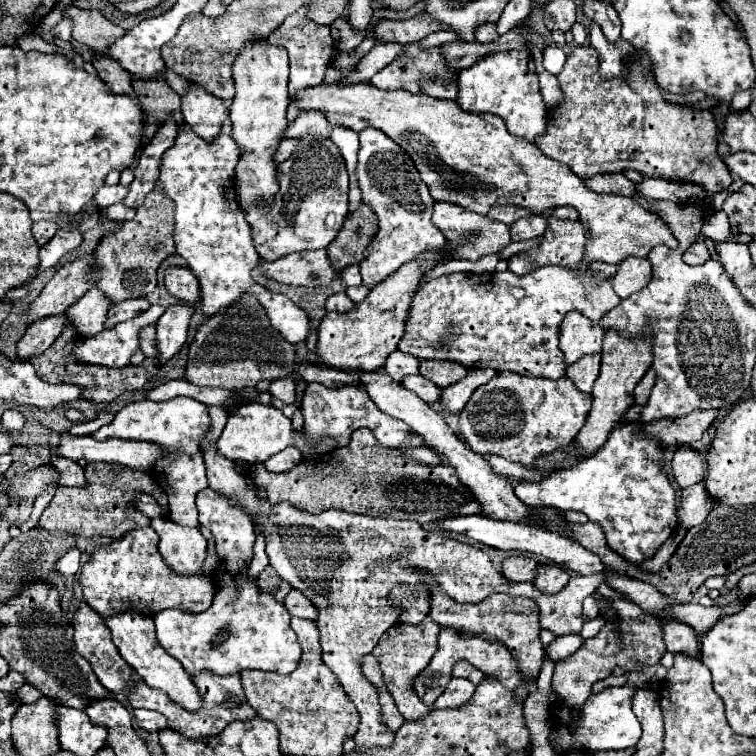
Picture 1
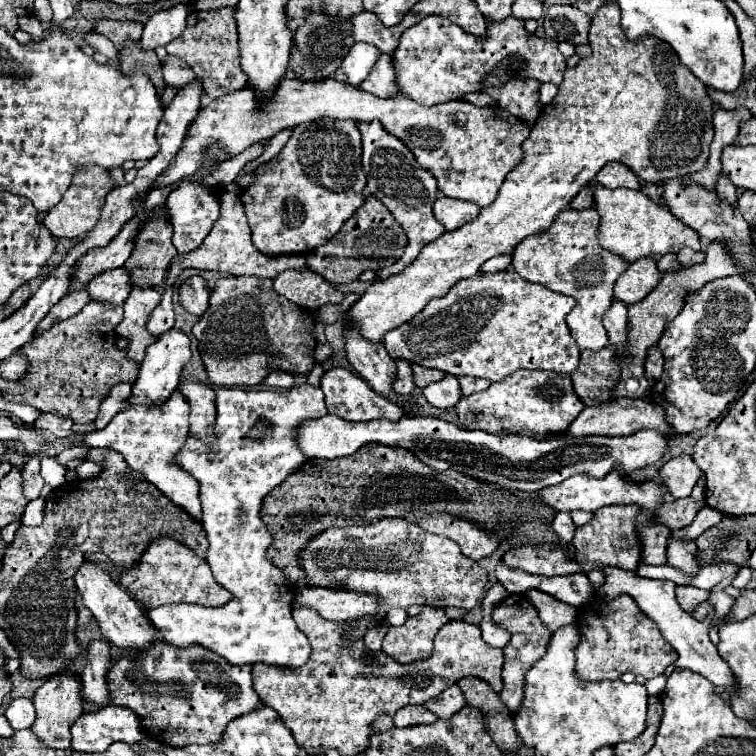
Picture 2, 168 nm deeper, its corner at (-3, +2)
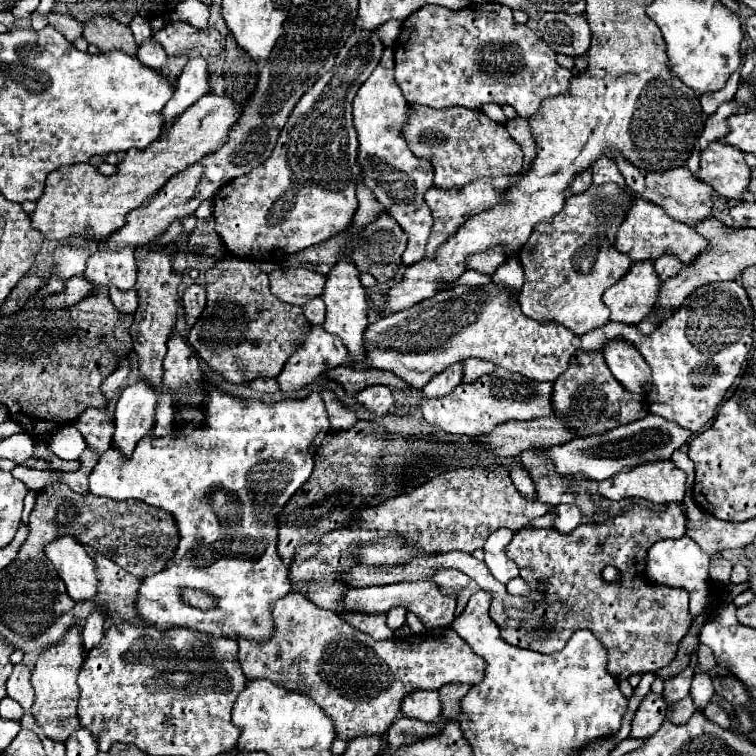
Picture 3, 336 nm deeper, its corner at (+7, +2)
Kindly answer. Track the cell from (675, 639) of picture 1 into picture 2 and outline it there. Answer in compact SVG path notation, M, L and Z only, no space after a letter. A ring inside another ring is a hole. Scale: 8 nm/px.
M603 567L603 571L607 573L605 585L599 589L599 597L603 601L607 601L607 599L611 601L611 599L615 599L621 593L631 595L637 601L637 605L647 613L647 617L651 617L657 623L657 627L661 629L663 637L679 653L679 659L673 663L675 669L691 669L695 673L701 673L713 685L719 685L727 693L731 693L731 687L735 687L735 677L731 675L731 669L727 667L727 663L723 663L723 659L719 657L717 647L709 639L709 621L711 621L711 615L705 621L697 621L691 615L687 615L679 607L679 603L675 599L675 583L673 581L641 579L641 577L633 575L631 571L623 571L623 569L617 569L617 567Z

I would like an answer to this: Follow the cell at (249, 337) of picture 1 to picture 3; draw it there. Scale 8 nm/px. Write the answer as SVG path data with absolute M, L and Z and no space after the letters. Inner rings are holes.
M235 259L223 263L221 267L211 267L205 271L205 289L207 289L207 305L191 327L187 339L199 357L227 383L241 385L249 383L257 377L277 377L287 363L287 359L305 343L311 323L305 319L303 309L291 303L281 303L269 291L267 273L263 273L253 261Z

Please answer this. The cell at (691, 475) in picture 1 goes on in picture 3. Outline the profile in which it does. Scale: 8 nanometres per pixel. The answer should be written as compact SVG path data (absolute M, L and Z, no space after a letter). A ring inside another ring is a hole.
M671 459L655 461L599 483L599 493L609 499L645 497L653 503L679 503L685 495L685 473Z

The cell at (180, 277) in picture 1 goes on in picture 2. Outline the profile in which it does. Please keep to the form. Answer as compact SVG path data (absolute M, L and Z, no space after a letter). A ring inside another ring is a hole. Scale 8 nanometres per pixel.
M191 277L185 285L179 287L179 303L185 307L185 311L201 317L209 307L207 281L201 277Z

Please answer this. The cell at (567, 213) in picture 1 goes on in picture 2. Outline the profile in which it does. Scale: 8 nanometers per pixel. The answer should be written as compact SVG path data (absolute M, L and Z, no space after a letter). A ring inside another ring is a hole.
M591 185L589 187L583 187L577 197L573 199L571 203L571 209L589 209L593 207L593 191L591 191Z

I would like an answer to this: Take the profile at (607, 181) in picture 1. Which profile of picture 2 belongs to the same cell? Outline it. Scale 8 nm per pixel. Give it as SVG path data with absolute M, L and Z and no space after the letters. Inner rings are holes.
M607 163L599 173L597 173L597 183L601 183L607 189L619 189L619 187L627 187L627 189L641 189L641 181L639 177L625 167L623 163Z

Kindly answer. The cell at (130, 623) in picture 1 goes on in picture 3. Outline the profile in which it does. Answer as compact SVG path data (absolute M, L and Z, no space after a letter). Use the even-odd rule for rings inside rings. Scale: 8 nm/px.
M61 537L61 539L57 539L45 547L45 555L53 561L53 565L59 571L61 579L65 581L67 593L73 601L81 603L81 601L93 601L95 599L97 587L99 587L97 567L95 567L93 557L85 551L85 547L81 543L77 543L73 537Z

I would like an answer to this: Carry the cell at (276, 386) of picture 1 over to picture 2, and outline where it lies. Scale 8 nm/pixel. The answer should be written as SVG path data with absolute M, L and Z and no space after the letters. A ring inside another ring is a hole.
M275 371L275 373L267 375L267 379L265 379L265 385L273 387L273 389L289 389L289 387L293 387L293 383L295 383L295 377L287 375L285 371Z

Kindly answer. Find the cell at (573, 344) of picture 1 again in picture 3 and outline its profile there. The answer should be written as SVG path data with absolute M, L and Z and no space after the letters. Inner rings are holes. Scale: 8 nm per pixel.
M591 185L585 195L571 195L561 215L533 229L529 243L519 251L525 271L525 283L519 293L521 309L527 317L545 317L557 321L575 337L609 323L609 309L601 301L607 287L615 285L631 267L631 259L613 247L613 239L625 211L629 209L633 191L617 185Z

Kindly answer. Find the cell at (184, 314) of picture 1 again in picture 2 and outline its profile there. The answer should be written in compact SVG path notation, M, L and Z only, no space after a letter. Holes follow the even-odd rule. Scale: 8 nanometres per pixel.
M171 329L165 331L163 335L159 335L159 339L147 347L147 355L141 363L139 369L139 379L133 385L133 405L151 405L151 403L165 403L171 393L177 389L179 385L179 377L183 373L183 367L187 365L187 361L191 359L191 351L189 351L189 337L179 331L179 329Z

